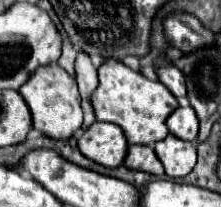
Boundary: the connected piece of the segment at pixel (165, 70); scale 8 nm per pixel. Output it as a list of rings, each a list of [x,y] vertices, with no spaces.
[[[163,66],[163,68],[157,70],[157,76],[171,90],[171,94],[175,98],[181,98],[181,96],[187,94],[185,84],[183,84],[183,72],[179,68],[175,68],[175,66]]]

